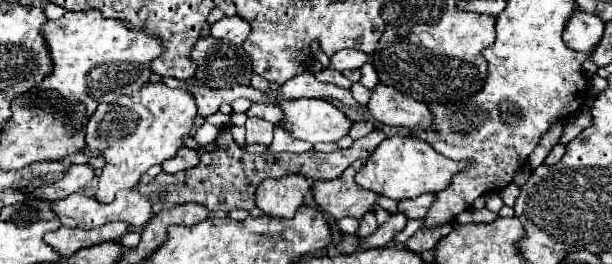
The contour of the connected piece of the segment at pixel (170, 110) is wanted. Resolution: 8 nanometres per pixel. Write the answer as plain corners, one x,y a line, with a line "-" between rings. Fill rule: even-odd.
147,83
139,91
121,95
113,103
101,103
85,127
85,147
105,159
95,199
99,203
111,203
117,191
133,189
149,167
173,159
183,145
183,135
193,129
195,115
193,95
163,83

